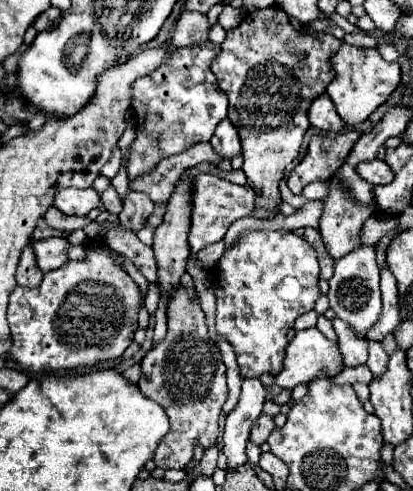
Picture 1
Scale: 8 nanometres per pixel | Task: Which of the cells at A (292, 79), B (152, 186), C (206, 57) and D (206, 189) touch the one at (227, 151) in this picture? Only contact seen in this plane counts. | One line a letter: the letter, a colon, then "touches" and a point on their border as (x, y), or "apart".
A: touches (236, 132)
B: touches (215, 152)
C: touches (216, 127)
D: apart

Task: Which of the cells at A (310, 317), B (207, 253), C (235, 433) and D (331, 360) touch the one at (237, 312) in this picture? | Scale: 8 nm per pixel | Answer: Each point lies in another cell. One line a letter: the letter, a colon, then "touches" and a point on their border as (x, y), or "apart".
A: touches (300, 315)
B: touches (218, 260)
C: touches (250, 377)
D: touches (283, 358)

